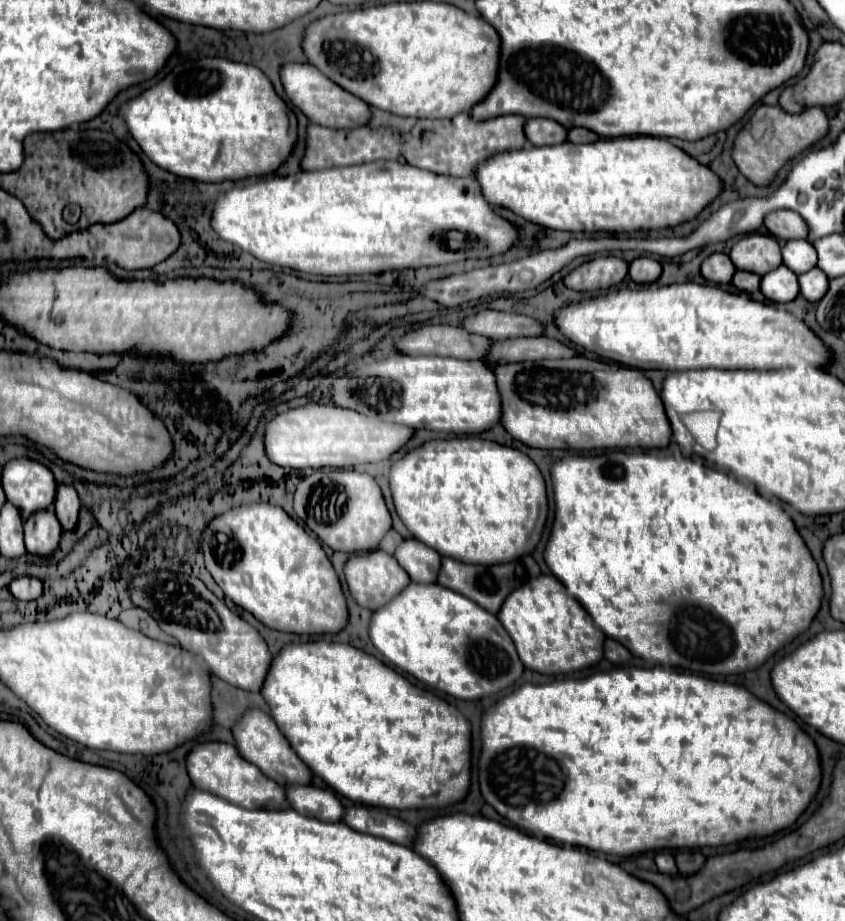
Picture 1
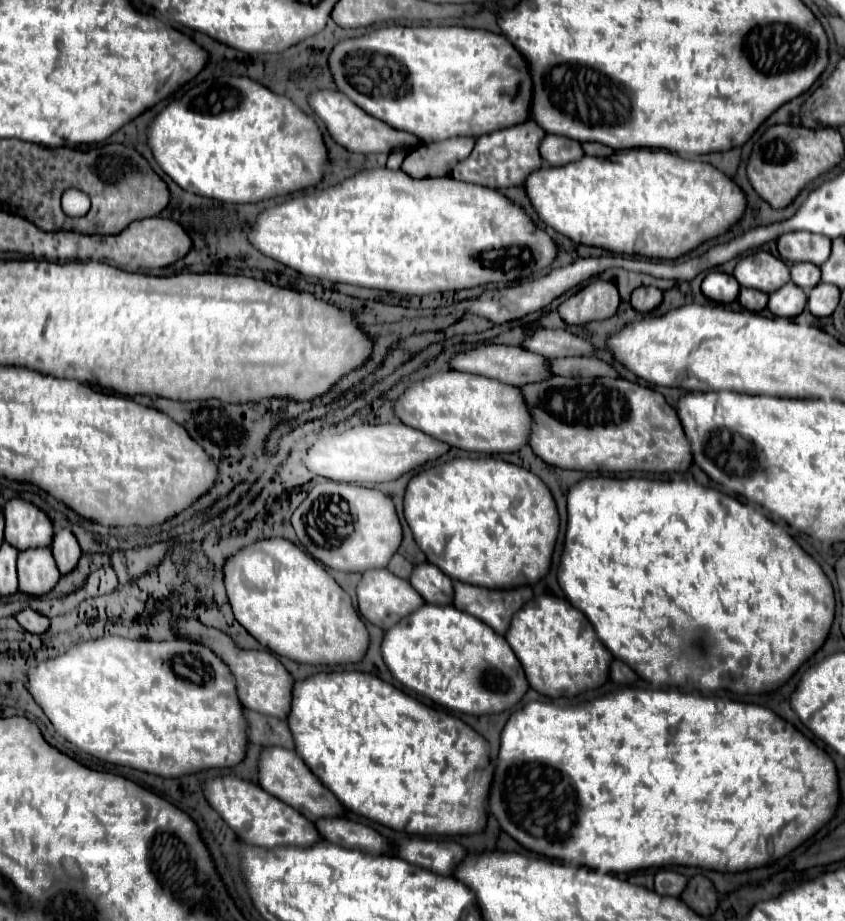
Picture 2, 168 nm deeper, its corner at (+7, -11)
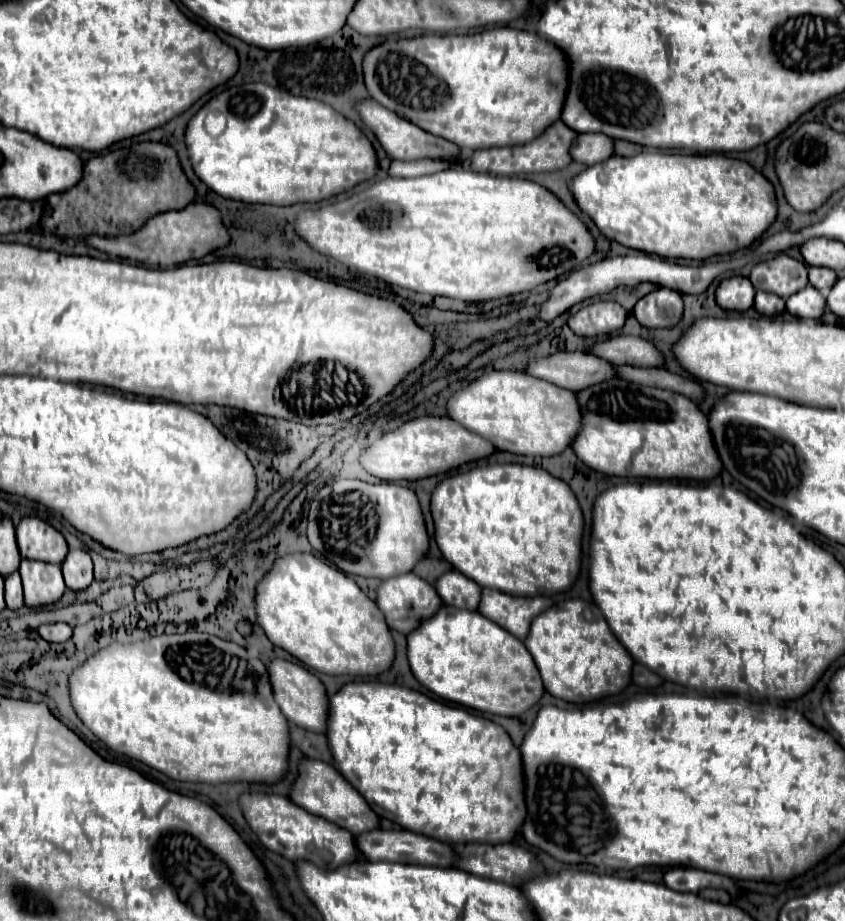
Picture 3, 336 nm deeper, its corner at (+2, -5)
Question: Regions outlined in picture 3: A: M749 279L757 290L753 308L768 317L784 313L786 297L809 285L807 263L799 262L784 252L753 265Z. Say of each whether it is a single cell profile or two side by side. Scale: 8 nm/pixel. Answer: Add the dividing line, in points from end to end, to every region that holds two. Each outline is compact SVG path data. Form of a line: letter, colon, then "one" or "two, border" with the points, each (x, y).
A: two, border (757, 290), (762, 289), (769, 293), (776, 293), (784, 299)

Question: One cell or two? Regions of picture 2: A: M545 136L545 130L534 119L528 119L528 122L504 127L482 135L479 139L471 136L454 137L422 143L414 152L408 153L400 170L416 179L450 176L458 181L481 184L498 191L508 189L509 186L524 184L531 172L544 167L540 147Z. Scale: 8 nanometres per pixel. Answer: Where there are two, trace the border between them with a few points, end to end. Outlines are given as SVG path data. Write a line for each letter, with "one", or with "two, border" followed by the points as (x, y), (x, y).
A: two, border (476, 139), (470, 153), (449, 172), (450, 175)

